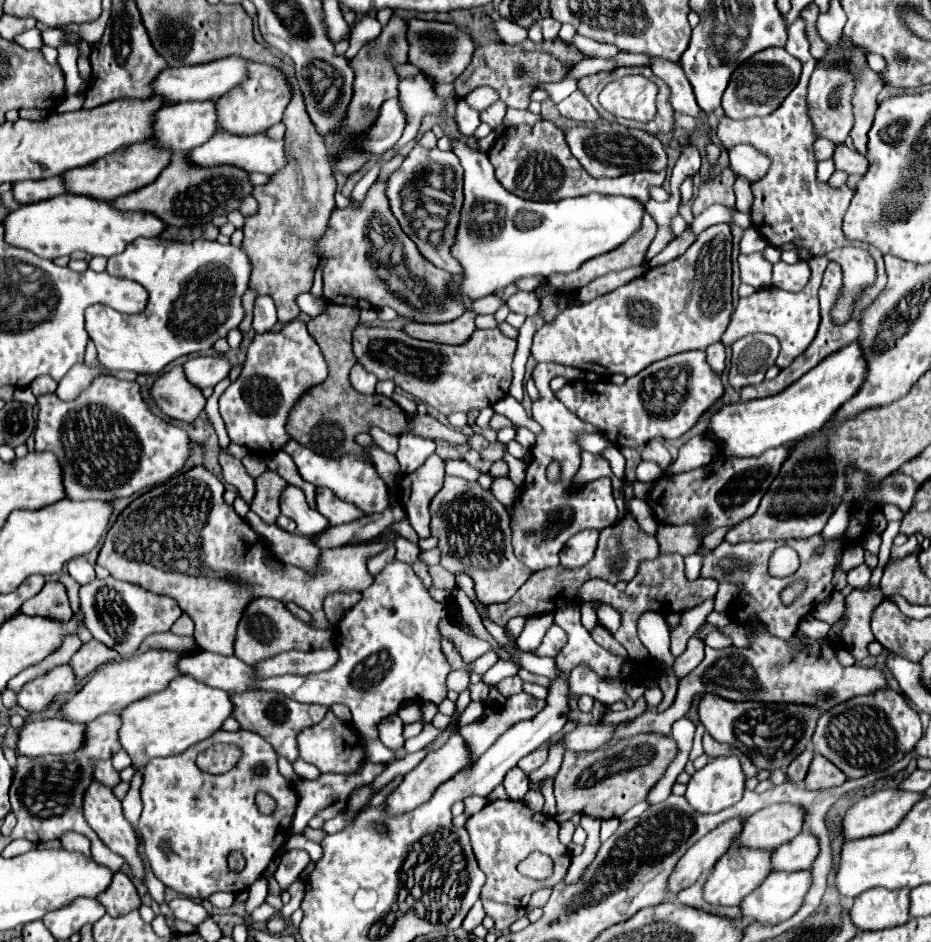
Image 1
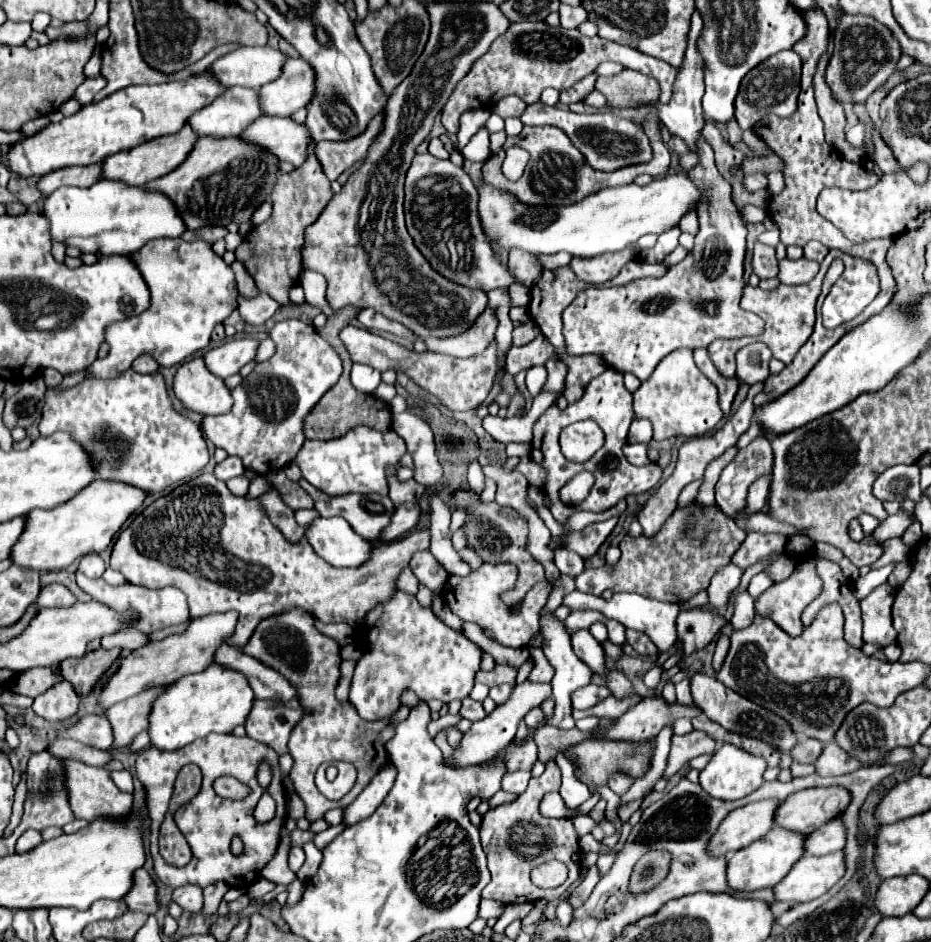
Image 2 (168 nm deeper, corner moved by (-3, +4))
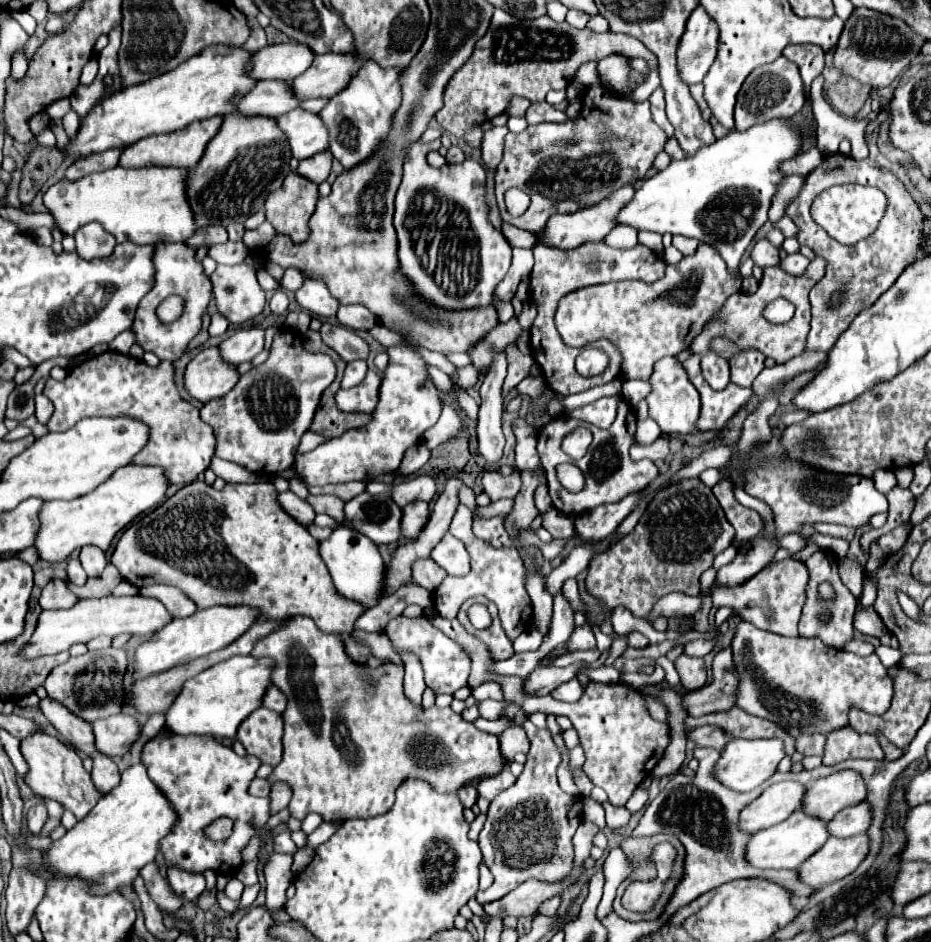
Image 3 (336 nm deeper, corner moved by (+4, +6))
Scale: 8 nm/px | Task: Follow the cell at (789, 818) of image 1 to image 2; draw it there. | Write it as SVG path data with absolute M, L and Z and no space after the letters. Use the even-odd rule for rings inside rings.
M844 786L806 788L800 790L780 804L776 824L792 828L794 832L814 832L822 824L840 816L852 800L852 794Z

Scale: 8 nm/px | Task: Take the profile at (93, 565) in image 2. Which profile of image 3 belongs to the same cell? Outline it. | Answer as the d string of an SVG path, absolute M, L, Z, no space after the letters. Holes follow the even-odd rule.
M85 546L85 548L81 548L79 560L81 560L83 570L87 572L87 576L97 576L107 566L105 552L101 548L97 548L97 546Z

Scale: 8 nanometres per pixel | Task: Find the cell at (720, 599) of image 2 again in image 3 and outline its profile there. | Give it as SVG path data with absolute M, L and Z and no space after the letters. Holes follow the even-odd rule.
M731 544L725 552L721 552L715 560L713 560L713 568L715 570L719 570L721 566L725 566L725 564L729 564L729 562L733 562L733 558L737 556L737 546L735 544Z

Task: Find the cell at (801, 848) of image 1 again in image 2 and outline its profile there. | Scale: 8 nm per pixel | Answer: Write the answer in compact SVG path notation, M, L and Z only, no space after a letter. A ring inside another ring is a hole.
M834 818L832 822L824 824L824 828L818 828L816 832L808 834L808 852L814 856L824 856L828 852L838 852L846 846L846 826L840 818Z

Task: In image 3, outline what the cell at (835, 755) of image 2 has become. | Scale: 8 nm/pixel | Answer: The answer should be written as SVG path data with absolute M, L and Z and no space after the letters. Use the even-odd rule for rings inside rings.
M851 726L843 730L833 730L827 734L823 764L833 766L841 760L849 758L863 758L863 760L883 760L883 748L875 736L869 734L857 734L851 730Z

